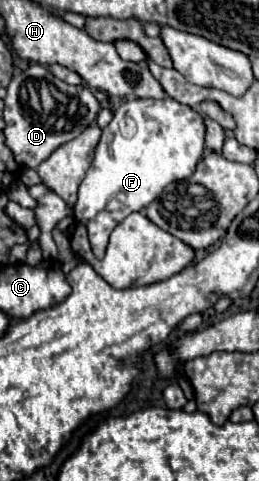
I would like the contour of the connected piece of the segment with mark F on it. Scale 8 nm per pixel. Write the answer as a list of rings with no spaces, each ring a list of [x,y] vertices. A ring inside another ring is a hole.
[[[165,97],[165,99],[133,99],[129,103],[123,103],[115,111],[113,121],[103,129],[101,141],[95,149],[95,159],[93,159],[93,163],[91,163],[91,167],[79,187],[79,199],[75,203],[75,219],[87,227],[91,249],[93,249],[95,257],[105,255],[111,231],[127,215],[145,209],[151,201],[155,201],[155,197],[159,197],[159,193],[169,183],[183,181],[183,179],[191,177],[191,173],[195,173],[199,159],[203,157],[203,151],[205,151],[205,123],[203,123],[203,117],[195,109],[191,109],[189,105],[183,105],[183,103],[169,99],[169,97]],[[125,117],[131,117],[135,121],[135,135],[133,137],[121,135],[119,123]]]

